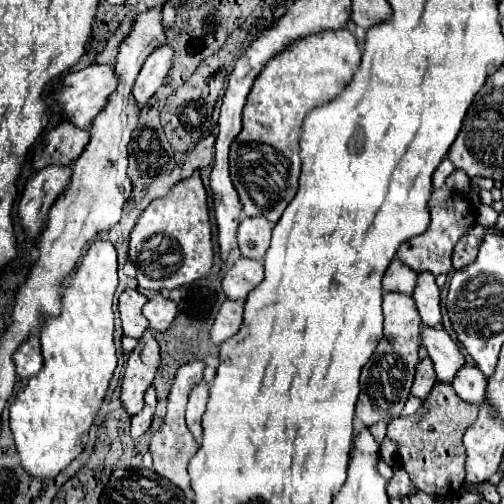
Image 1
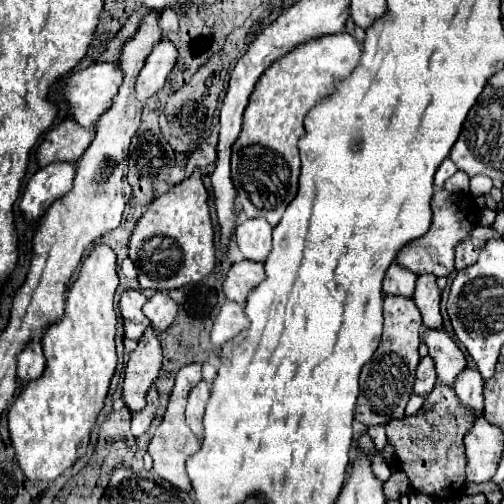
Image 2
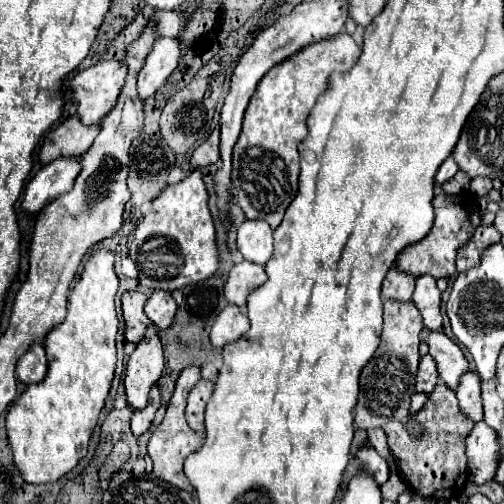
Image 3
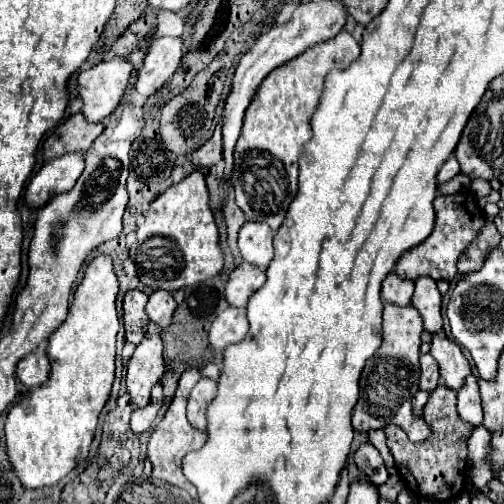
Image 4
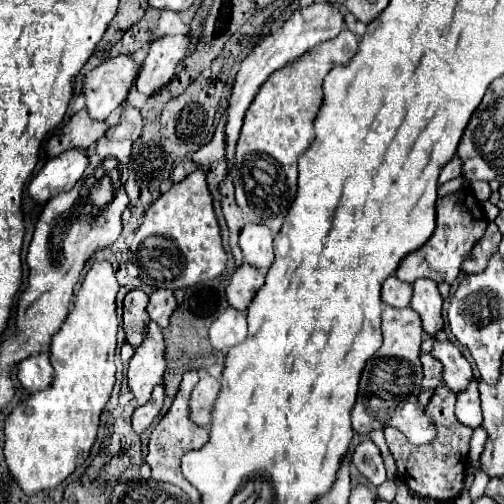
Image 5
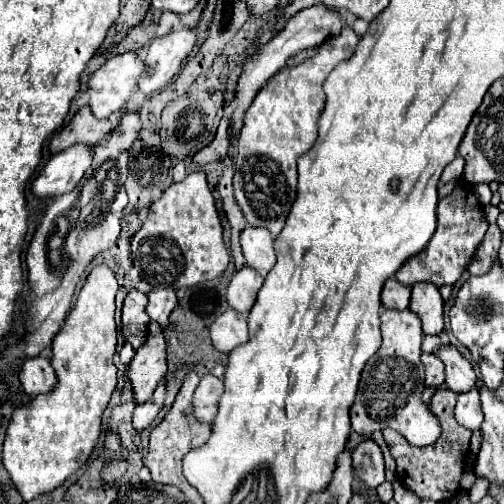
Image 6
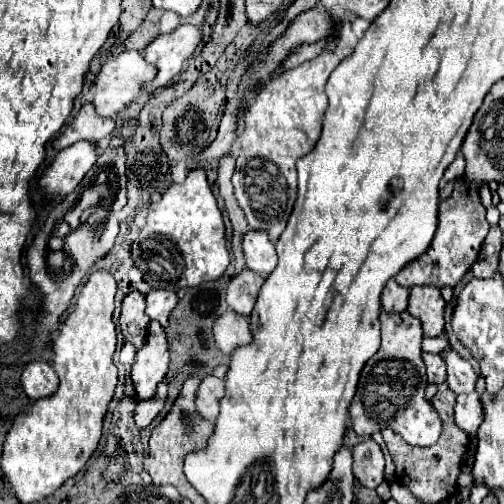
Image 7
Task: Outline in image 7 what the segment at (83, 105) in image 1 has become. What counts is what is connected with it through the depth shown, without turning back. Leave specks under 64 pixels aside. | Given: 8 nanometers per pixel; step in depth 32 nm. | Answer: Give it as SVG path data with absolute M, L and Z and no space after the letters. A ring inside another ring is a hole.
M128 50L118 54L114 60L108 60L96 78L96 96L92 100L98 116L116 116L120 110L128 108L130 102L144 92L144 86L156 78L156 74L158 70L148 64L138 50Z

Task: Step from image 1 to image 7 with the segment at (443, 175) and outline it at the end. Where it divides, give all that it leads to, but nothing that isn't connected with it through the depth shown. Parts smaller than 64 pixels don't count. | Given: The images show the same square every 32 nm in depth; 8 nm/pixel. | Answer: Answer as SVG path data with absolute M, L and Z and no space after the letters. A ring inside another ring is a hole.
M458 154L456 160L446 168L446 172L444 172L444 182L450 182L450 180L460 178L460 176L464 174L464 168L466 168L466 160L464 160L462 154Z

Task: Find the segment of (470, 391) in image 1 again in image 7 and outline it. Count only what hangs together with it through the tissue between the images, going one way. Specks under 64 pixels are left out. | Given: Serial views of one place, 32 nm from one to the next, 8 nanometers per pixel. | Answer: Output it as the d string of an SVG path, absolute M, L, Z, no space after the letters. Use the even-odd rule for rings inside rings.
M478 392L460 394L456 398L456 424L468 436L476 434L478 426L482 424L482 418L484 418L484 412L482 412L482 404L480 404Z

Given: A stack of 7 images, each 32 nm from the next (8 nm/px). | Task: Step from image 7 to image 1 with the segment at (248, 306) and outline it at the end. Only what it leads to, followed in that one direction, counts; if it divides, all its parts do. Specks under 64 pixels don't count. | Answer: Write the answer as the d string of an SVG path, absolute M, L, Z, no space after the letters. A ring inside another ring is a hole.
M240 258L228 268L228 272L222 280L222 290L230 300L244 302L248 292L252 288L256 288L256 284L260 284L262 280L264 280L262 262Z

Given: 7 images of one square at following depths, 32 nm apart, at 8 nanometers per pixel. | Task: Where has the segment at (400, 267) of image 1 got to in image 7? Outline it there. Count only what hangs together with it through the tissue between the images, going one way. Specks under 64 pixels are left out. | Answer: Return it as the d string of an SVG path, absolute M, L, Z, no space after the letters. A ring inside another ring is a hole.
M390 280L382 292L382 310L390 314L400 314L408 306L408 288L398 286L394 280Z

